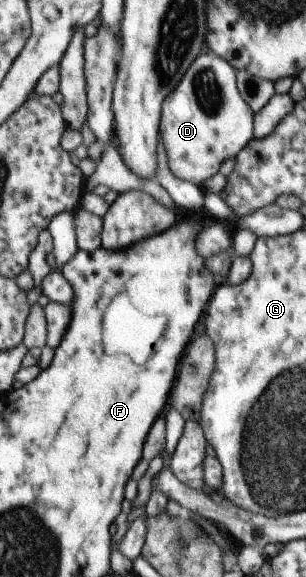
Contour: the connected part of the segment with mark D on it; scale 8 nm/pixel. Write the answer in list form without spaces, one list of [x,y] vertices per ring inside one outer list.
[[[203,49],[189,64],[161,105],[159,133],[167,156],[167,167],[174,176],[198,187],[202,181],[216,174],[221,162],[234,158],[253,138],[253,112],[238,94],[235,70],[210,50]]]

